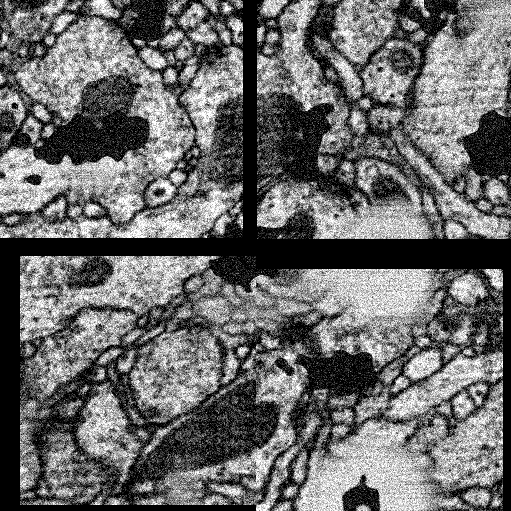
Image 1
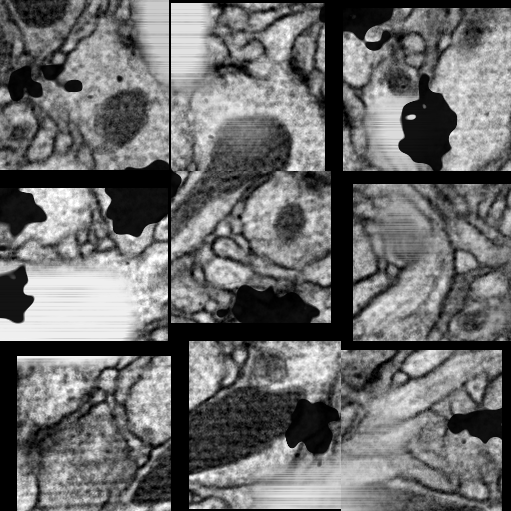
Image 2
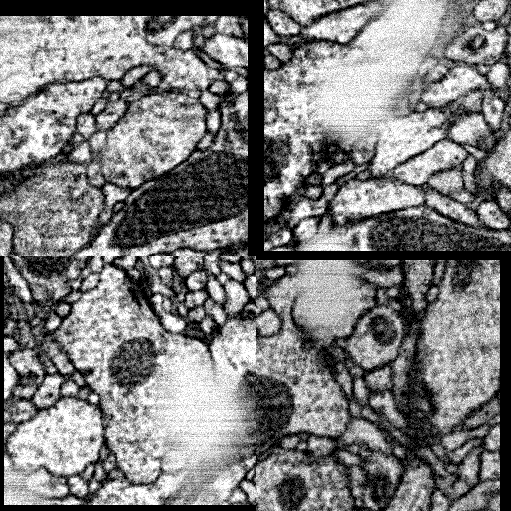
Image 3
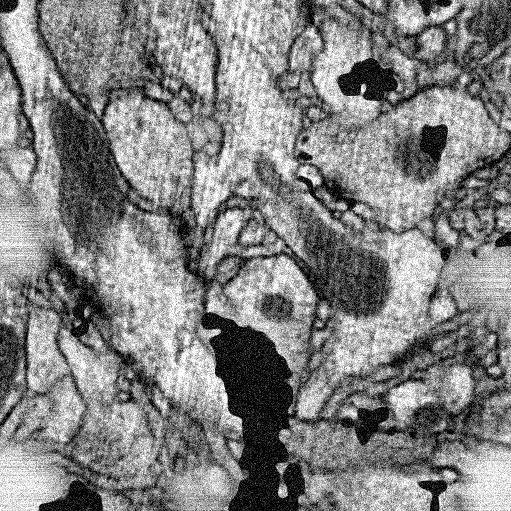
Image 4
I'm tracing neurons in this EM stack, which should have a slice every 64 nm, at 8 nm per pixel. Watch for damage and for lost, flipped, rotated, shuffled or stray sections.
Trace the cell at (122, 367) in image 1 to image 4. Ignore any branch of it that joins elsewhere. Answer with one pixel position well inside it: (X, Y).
(179, 109)

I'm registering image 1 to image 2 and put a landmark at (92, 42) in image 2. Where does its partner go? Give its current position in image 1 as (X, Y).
(81, 25)

